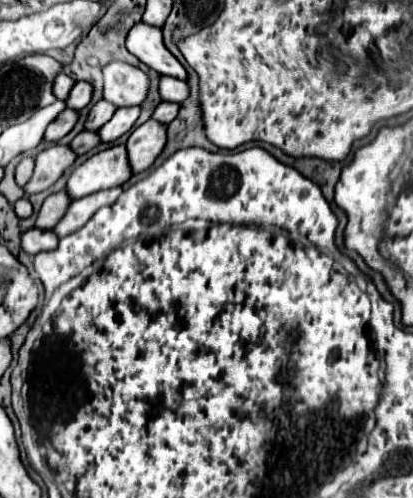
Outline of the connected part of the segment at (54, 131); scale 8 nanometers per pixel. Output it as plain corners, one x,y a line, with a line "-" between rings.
64,109
50,125
48,125
48,129
46,129
46,133
44,133
44,139
46,141
60,141
66,133
70,133
70,129
74,127
74,123
76,123
76,119
78,119
78,113
74,111
74,109

